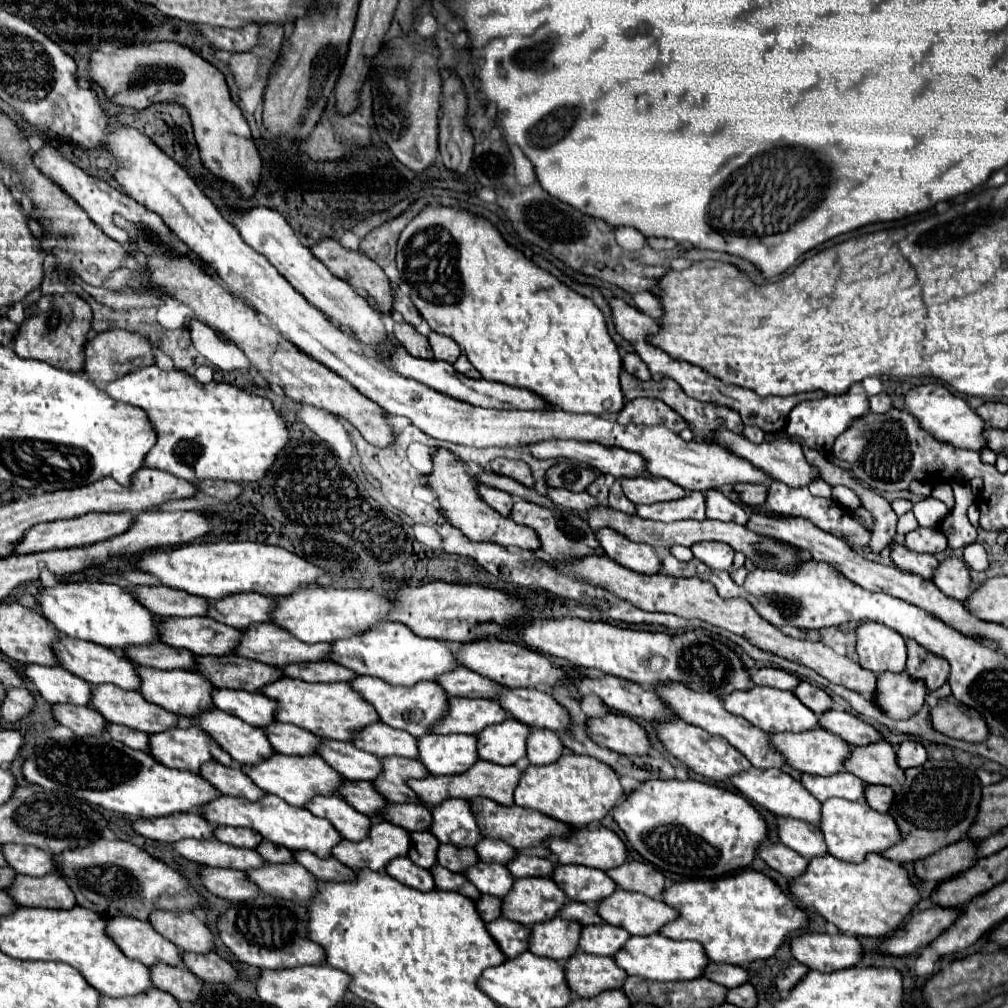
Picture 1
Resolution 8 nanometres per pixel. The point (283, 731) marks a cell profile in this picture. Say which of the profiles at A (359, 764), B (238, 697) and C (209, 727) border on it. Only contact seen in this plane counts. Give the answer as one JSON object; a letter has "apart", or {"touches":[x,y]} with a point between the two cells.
{"A":{"touches":[318,745]},"B":{"touches":[269,724]},"C":{"touches":[268,739]}}

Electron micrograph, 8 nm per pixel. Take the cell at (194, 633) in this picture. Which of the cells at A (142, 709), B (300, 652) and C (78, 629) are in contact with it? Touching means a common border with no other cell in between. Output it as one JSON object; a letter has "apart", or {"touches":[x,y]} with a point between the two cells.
{"A":"apart","B":{"touches":[238,641]},"C":{"touches":[157,629]}}

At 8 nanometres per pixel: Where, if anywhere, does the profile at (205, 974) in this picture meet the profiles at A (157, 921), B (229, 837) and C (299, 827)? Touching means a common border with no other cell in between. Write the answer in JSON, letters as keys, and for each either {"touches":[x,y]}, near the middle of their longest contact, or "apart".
{"A":{"touches":[197,952]},"B":"apart","C":"apart"}

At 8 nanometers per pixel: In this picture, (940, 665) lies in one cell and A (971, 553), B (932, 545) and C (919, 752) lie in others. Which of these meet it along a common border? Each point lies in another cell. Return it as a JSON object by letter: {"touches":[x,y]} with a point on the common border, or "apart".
{"A":"apart","B":"apart","C":"apart"}

